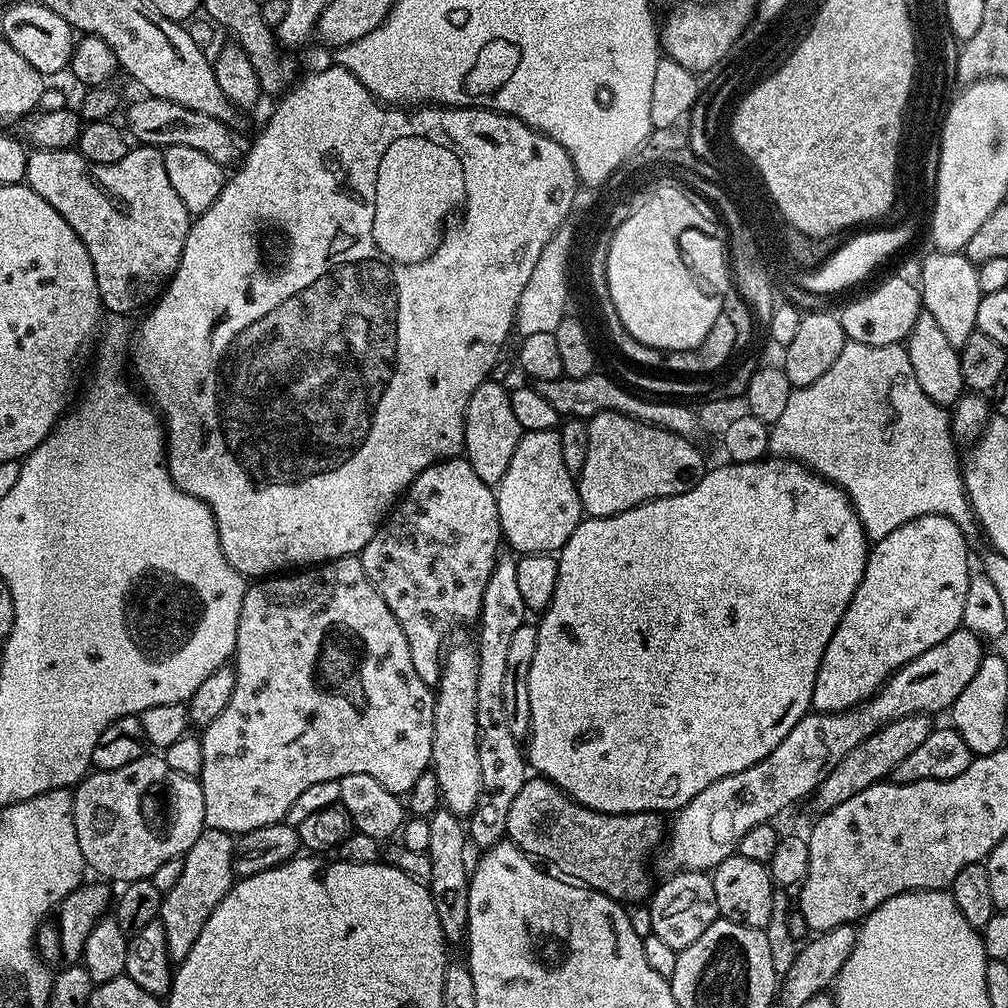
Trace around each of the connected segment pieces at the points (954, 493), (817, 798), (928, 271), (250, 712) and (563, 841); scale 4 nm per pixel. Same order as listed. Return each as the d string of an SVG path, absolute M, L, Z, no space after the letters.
M845 343L842 354L838 354L838 358L834 358L834 366L830 366L830 370L826 370L826 374L822 374L822 378L818 378L818 382L814 382L805 388L792 389L790 398L786 402L778 422L770 425L768 451L776 458L796 460L799 464L803 464L808 471L815 472L822 479L838 485L848 495L848 501L852 503L853 510L858 514L860 524L864 527L864 534L869 541L875 542L886 538L886 534L898 530L898 526L906 526L906 522L923 516L945 516L950 518L950 522L959 526L964 531L965 536L972 538L975 537L974 534L977 535L977 518L972 512L971 503L968 501L968 496L964 490L962 460L960 456L959 458L956 457L958 445L952 439L952 422L949 413L941 405L936 404L930 398L926 398L922 386L918 386L918 378L914 378L914 366L910 366L907 347L899 344L866 346L865 344Z
M924 714L898 718L889 724L880 725L879 730L870 734L870 738L858 742L858 746L854 746L854 750L850 750L850 754L846 754L846 758L842 758L842 762L838 762L830 774L826 774L824 781L812 793L810 803L816 814L834 810L834 806L842 806L846 798L854 798L854 794L891 777L893 770L902 766L905 758L910 758L910 754L914 754L914 750L918 750L918 746L930 738L934 724L928 720L931 719Z
M929 251L920 270L921 305L932 314L950 344L959 348L976 329L978 302L983 296L979 289L977 265L963 253Z
M359 555L343 556L337 560L329 560L323 564L309 566L291 574L273 574L267 578L257 579L249 583L244 590L242 610L238 618L238 634L234 653L236 681L234 694L230 694L230 702L226 702L226 710L214 718L202 730L202 770L199 774L202 794L206 802L207 827L222 830L229 834L243 834L283 821L287 817L290 806L298 794L304 793L314 782L330 782L342 779L346 774L370 774L386 786L386 790L397 794L408 794L418 778L429 771L432 763L432 743L434 742L434 699L433 689L414 671L414 662L410 662L410 646L406 646L406 634L402 634L402 626L398 626L398 618L390 614L390 606L382 602L382 594L374 590L370 578L366 578L366 570L362 570Z
M536 774L525 780L522 790L518 790L513 804L510 805L510 814L506 814L506 836L528 856L537 861L549 860L557 868L553 869L569 881L579 882L595 892L605 892L611 900L617 902L644 902L649 899L654 888L654 884L648 881L648 859L656 847L661 847L666 836L665 821L663 824L660 820L663 819L655 812L595 812L564 795L564 791L557 784L552 784Z

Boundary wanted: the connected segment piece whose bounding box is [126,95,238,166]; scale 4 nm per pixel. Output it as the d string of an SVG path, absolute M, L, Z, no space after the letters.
M145 95L143 99L134 101L128 108L126 128L133 141L157 146L194 147L195 150L200 150L203 154L209 155L214 162L221 166L237 163L236 140L232 137L231 130L228 129L231 127L225 121L210 118L210 114L198 114L198 110L178 106L178 102L170 102L166 98Z

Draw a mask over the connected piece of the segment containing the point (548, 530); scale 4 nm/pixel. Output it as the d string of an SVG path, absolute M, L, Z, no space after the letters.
M559 431L524 432L510 458L510 466L506 466L506 474L500 479L499 484L495 485L494 491L498 502L502 540L507 547L509 544L513 548L509 548L513 553L559 553L570 538L570 534L574 534L574 530L581 522L580 490L573 472L566 470L566 462L562 462L562 442Z

